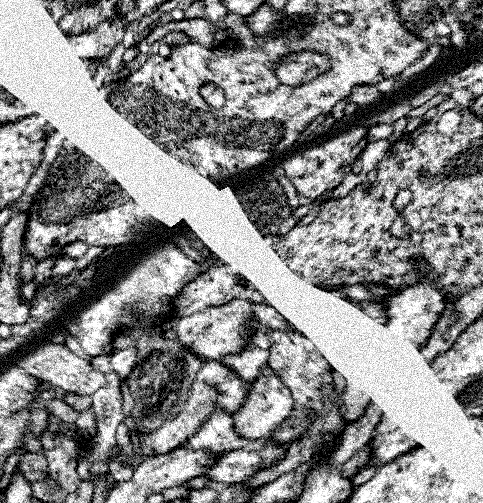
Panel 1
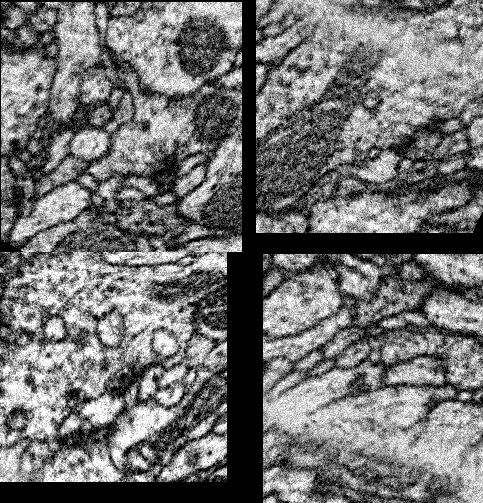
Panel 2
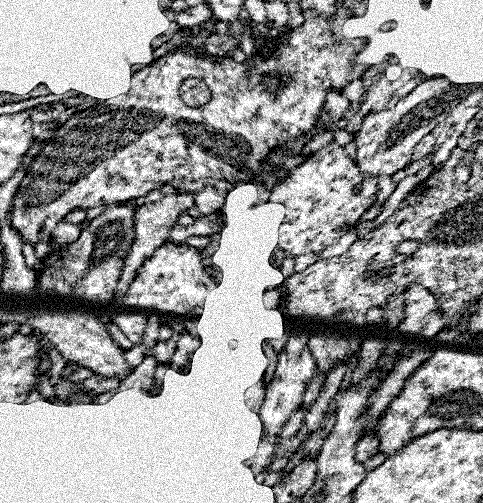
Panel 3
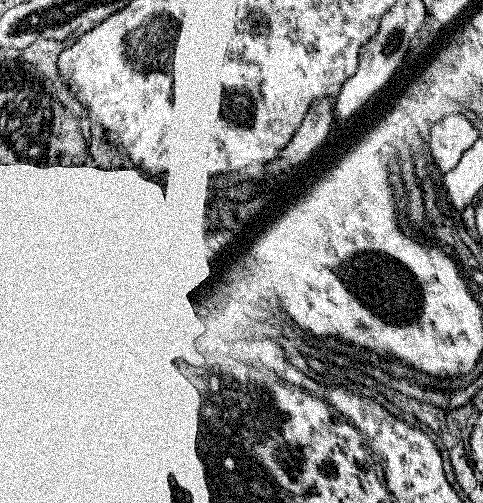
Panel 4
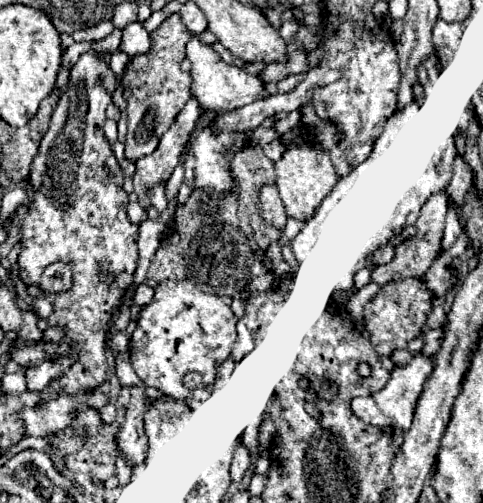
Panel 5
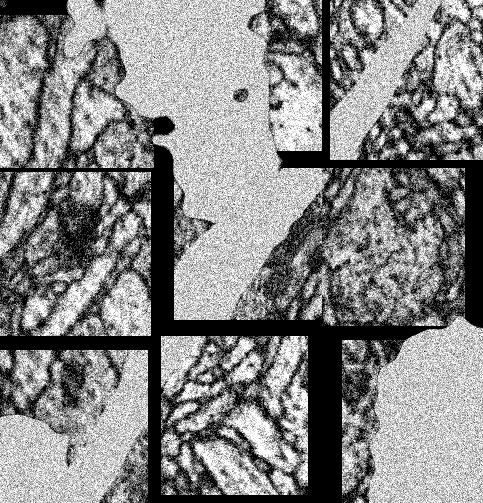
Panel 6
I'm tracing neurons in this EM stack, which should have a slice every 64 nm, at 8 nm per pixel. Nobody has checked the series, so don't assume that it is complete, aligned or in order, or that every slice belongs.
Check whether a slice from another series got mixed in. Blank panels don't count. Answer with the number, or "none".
4

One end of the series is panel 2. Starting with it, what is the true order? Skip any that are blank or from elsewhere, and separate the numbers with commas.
2, 1, 3, 5, 6

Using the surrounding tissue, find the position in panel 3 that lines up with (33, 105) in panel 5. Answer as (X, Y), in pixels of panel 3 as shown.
(19, 148)

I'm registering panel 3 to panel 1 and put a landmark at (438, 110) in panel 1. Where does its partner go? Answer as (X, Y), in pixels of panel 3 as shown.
(449, 154)

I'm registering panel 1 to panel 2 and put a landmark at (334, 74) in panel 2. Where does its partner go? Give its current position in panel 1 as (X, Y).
(225, 147)

